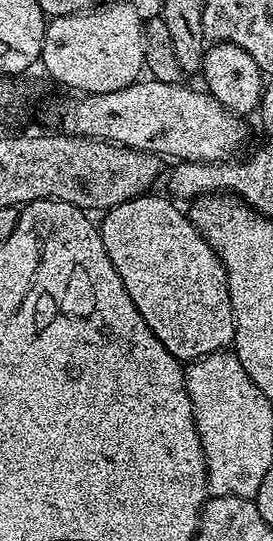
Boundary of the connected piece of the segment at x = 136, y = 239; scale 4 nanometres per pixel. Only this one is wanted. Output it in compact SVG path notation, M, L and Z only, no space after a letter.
M142 195L133 197L129 201L119 203L102 216L105 218L99 221L99 228L101 230L101 238L103 239L103 247L107 247L107 255L115 267L119 279L123 279L123 287L127 289L127 295L131 295L131 303L135 303L139 315L143 315L147 327L151 327L151 331L157 336L159 343L163 343L163 347L167 347L167 351L171 351L171 355L175 355L178 361L182 363L192 363L199 357L207 356L208 353L219 353L228 350L230 346L232 346L234 323L233 308L231 307L231 299L229 298L229 280L225 274L225 265L221 261L221 258L217 256L216 249L214 249L202 233L195 228L188 216L186 216L182 210L180 213L180 211L172 205L174 202L170 200L168 196L165 196L166 198L153 196L154 195Z

